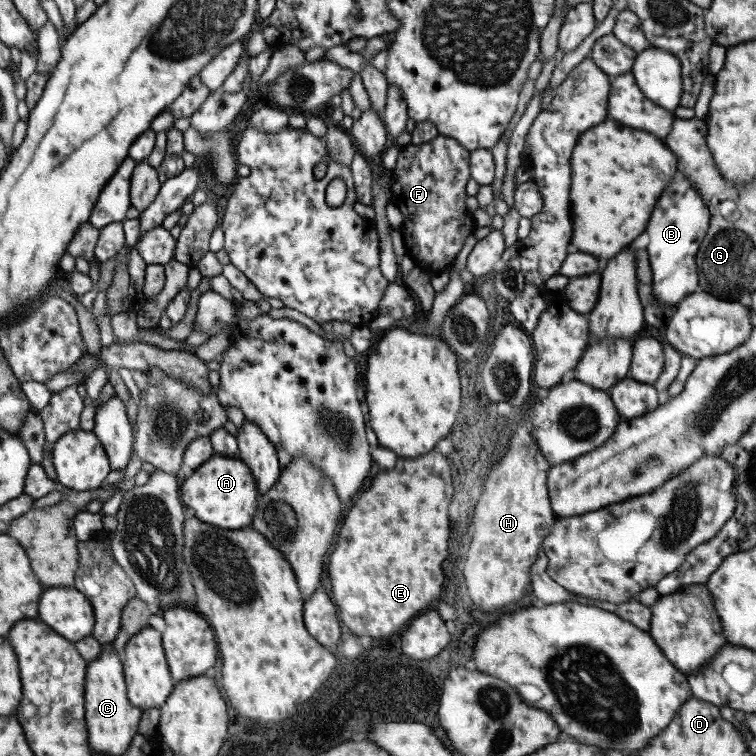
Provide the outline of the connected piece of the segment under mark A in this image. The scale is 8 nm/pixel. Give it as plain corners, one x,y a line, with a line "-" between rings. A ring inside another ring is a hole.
213,454
205,462
202,462
187,478
183,479
179,485
182,506
191,508
193,510
192,516
198,518
201,522
207,522
207,524
214,527
229,528
229,530
242,529
251,524
257,508
256,499
260,495
251,471
238,458

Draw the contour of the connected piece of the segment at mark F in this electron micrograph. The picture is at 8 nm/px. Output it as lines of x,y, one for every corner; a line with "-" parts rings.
437,135
420,145
407,143
400,148
395,167
390,171
388,190
389,200
400,210
403,222
399,226
404,242
405,255
414,262
428,277
434,277
449,270
457,253
462,249
465,239
476,229
474,216
465,206
468,193
466,182
470,179
468,164
470,152
465,150
456,140

